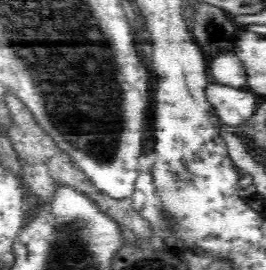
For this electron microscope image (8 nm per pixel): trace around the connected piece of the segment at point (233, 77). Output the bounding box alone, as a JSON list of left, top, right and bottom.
[208,52,246,89]

